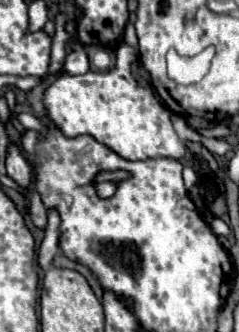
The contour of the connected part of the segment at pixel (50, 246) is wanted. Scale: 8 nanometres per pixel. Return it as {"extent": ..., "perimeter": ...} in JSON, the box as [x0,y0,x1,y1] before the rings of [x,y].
{"extent":[37,209,59,270],"perimeter":[[[50,209],[47,212],[47,217],[48,223],[45,236],[37,254],[37,262],[44,270],[52,264],[55,255],[59,252],[59,214],[55,209]]]}

